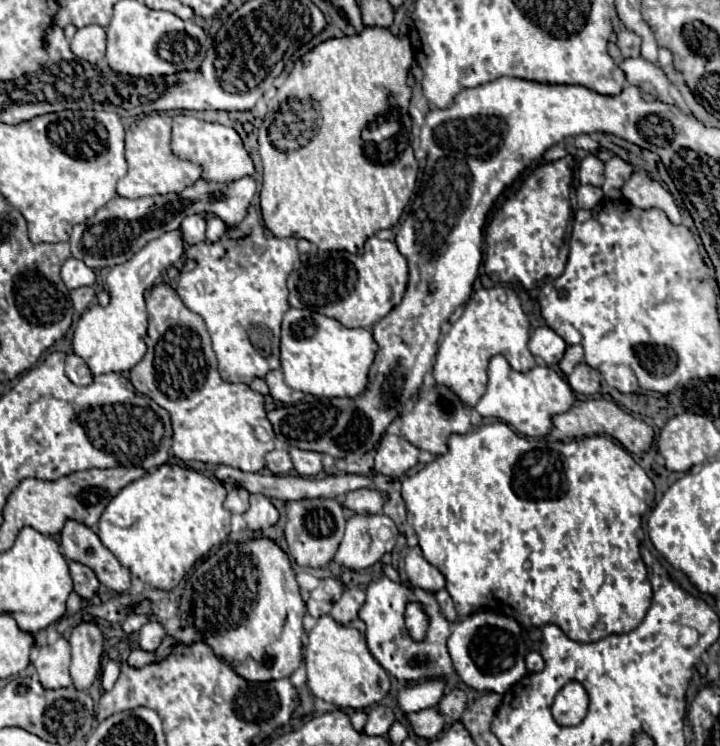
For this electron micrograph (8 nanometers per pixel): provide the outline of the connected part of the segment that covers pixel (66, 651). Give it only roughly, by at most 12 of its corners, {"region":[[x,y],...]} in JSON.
{"region":[[69,641],[33,651],[31,663],[45,689],[71,685]]}

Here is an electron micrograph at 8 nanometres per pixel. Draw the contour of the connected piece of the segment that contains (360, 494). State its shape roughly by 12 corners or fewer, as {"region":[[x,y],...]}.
{"region":[[357,489],[339,503],[359,515],[381,513],[387,495]]}

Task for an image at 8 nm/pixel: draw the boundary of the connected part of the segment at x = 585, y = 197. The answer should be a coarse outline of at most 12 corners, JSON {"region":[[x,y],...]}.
{"region":[[581,185],[577,201],[583,209],[603,199],[601,187]]}

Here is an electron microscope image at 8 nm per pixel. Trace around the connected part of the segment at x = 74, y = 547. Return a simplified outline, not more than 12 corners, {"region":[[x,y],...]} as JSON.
{"region":[[73,519],[61,531],[67,559],[91,567],[117,593],[131,587],[131,571]]}

